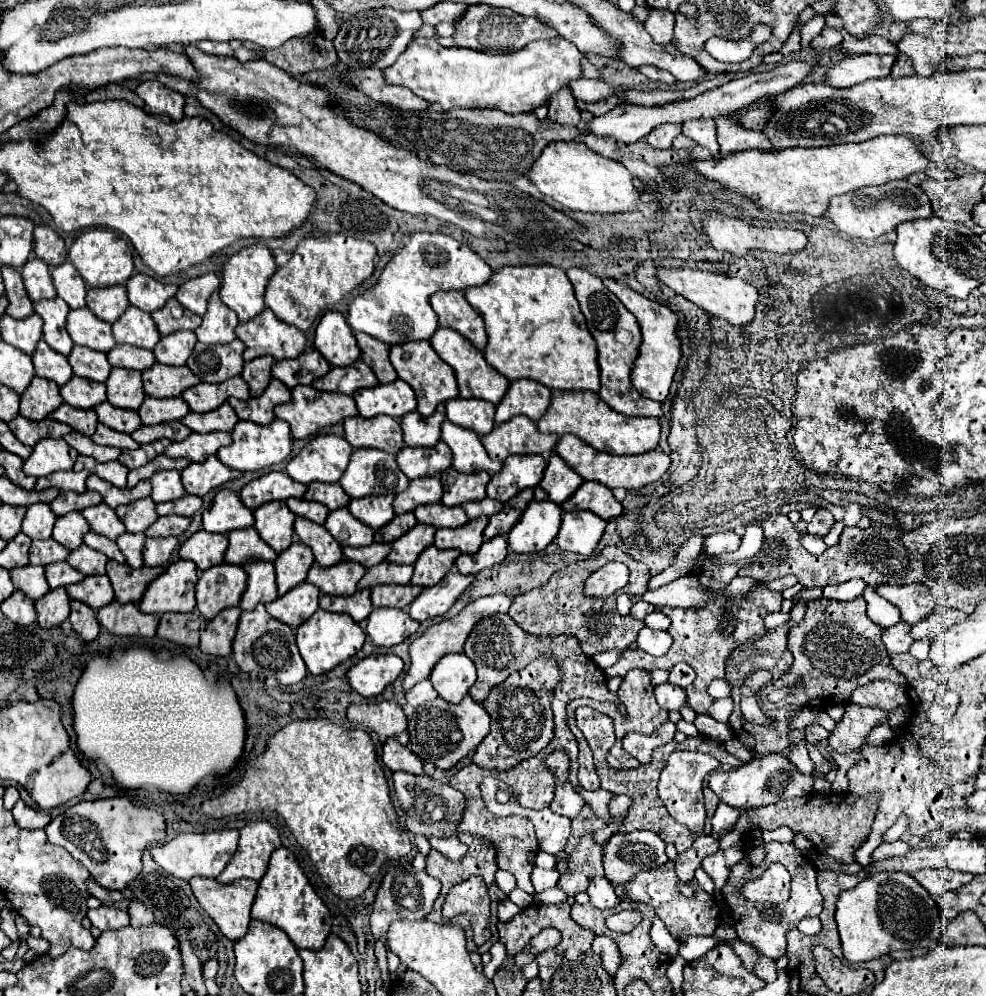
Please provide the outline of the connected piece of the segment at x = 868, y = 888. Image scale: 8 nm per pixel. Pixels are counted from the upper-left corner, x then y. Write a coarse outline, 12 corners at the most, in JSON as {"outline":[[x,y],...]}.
{"outline":[[881,871],[839,895],[843,957],[871,961],[929,947],[935,899]]}

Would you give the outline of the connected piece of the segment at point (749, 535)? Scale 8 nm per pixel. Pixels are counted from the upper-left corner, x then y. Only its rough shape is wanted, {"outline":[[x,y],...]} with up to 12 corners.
{"outline":[[759,523],[747,525],[741,547],[729,555],[737,561],[749,559],[761,549],[763,529]]}

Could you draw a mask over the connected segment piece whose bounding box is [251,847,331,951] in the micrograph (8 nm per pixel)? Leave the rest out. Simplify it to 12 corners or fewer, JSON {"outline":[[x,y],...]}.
{"outline":[[273,851],[251,917],[321,949],[331,913],[293,851]]}

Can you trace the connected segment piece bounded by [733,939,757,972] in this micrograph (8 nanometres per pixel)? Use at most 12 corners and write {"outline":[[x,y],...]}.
{"outline":[[741,939],[733,941],[735,953],[741,957],[743,965],[753,972],[757,951]]}

